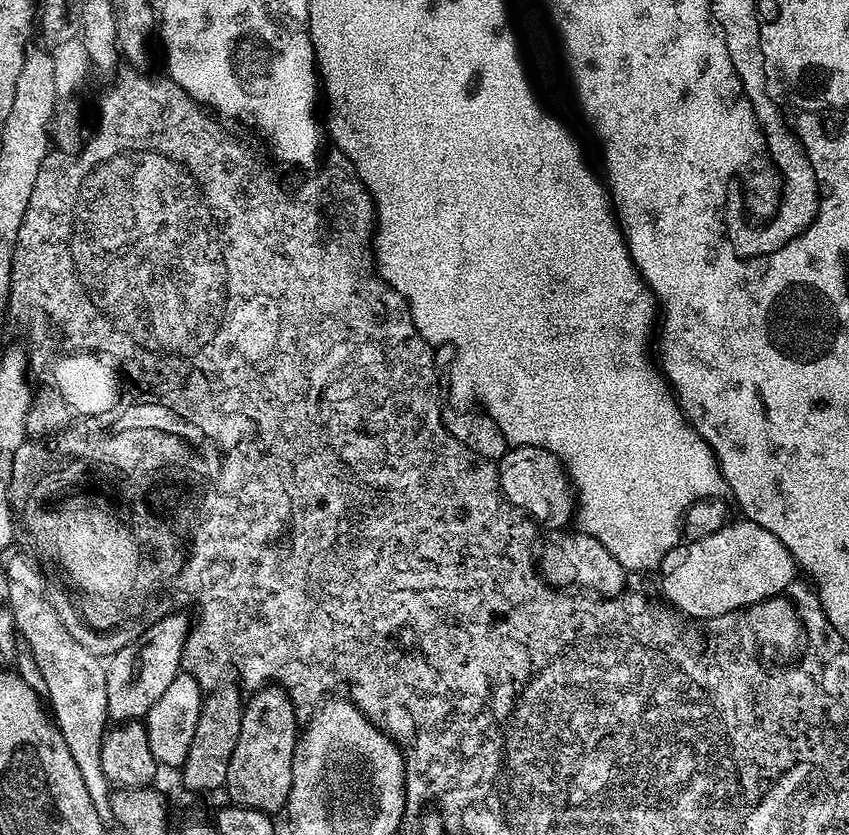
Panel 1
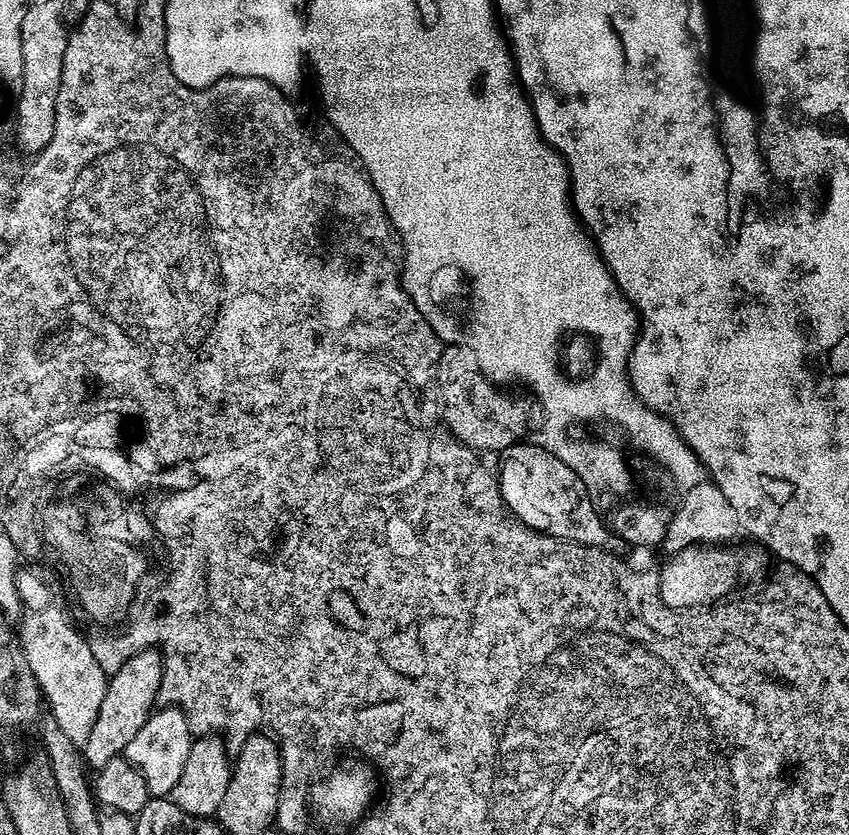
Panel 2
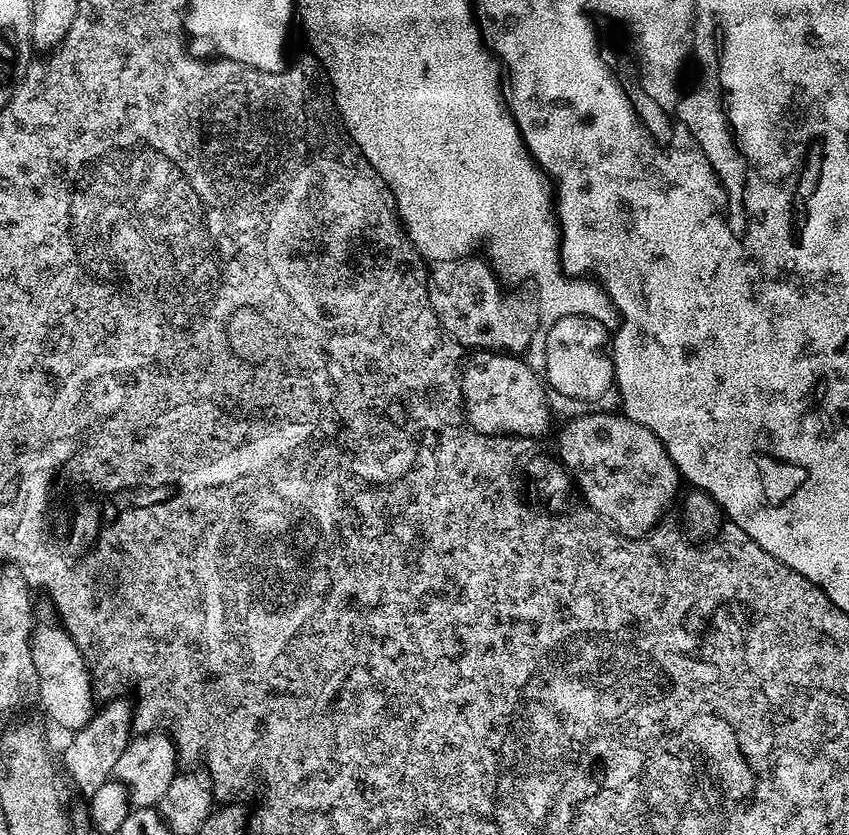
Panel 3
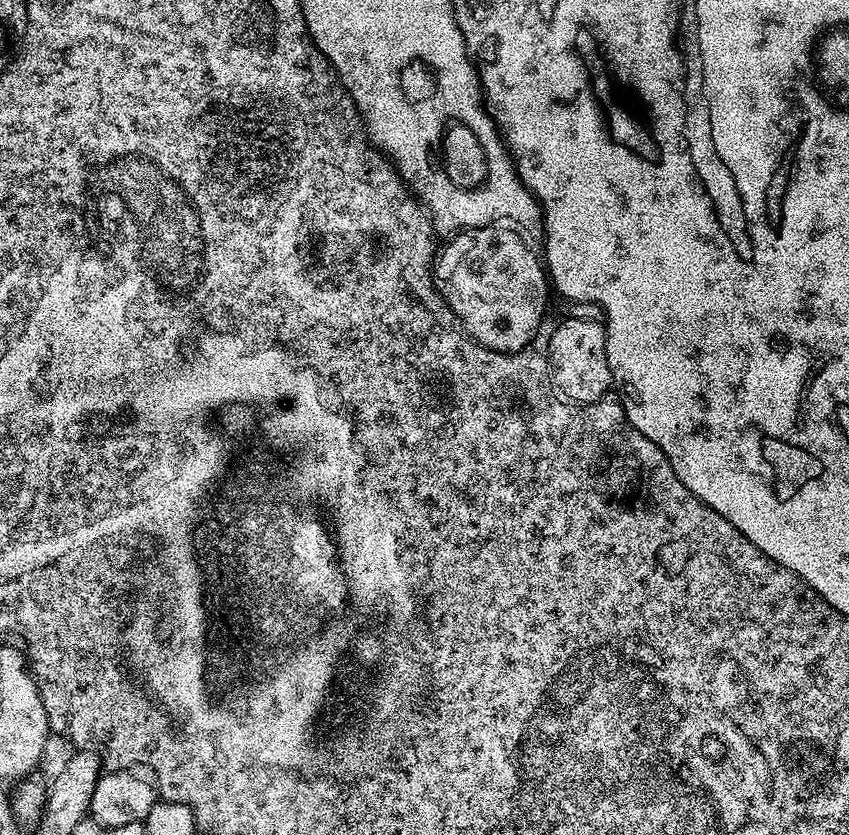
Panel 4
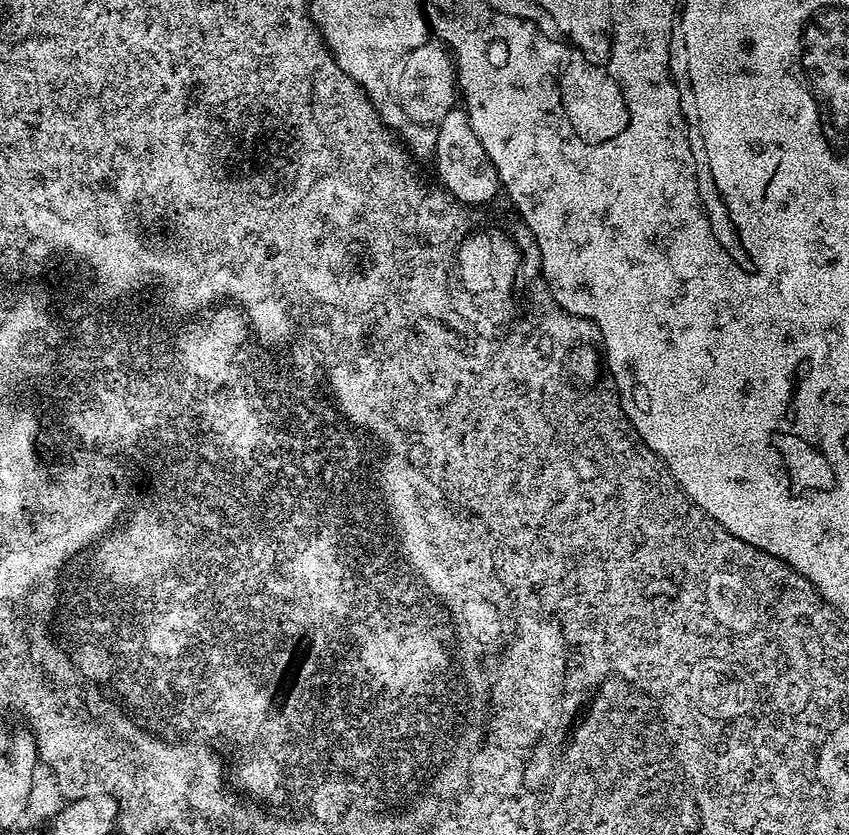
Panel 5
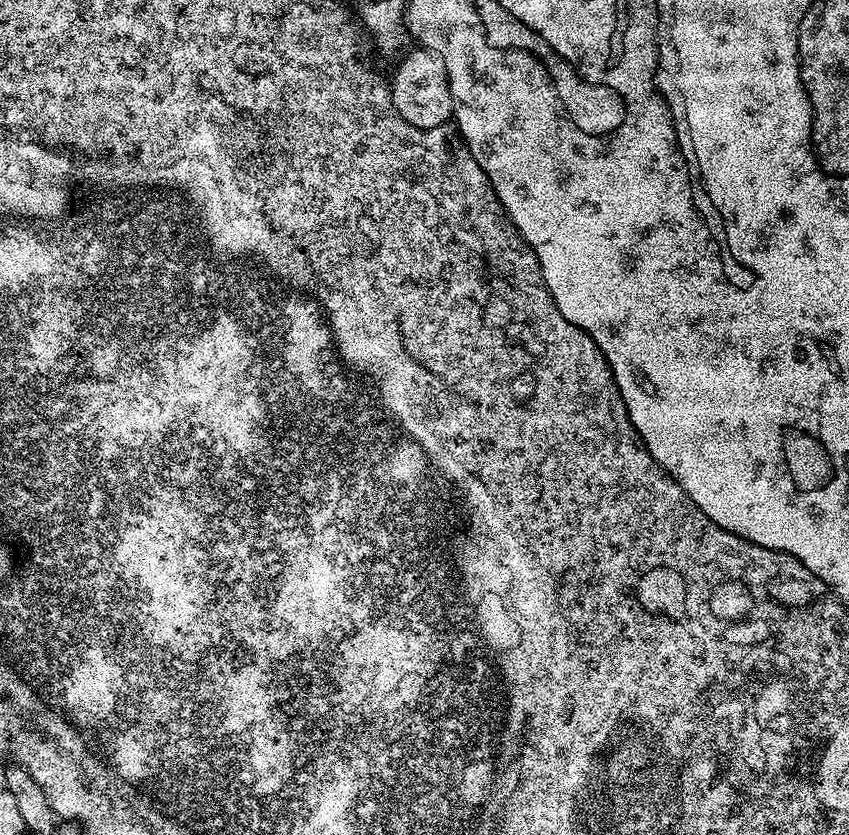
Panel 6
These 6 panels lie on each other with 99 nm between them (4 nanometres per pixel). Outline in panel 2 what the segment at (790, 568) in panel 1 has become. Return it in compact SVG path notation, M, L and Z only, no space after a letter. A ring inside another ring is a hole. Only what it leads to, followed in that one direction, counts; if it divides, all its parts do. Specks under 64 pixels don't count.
M696 545L673 553L668 562L659 569L659 594L663 602L672 609L680 611L698 610L711 607L712 604L727 599L740 582L743 575L752 578L763 572L767 553L758 550L746 550L743 554L719 545Z

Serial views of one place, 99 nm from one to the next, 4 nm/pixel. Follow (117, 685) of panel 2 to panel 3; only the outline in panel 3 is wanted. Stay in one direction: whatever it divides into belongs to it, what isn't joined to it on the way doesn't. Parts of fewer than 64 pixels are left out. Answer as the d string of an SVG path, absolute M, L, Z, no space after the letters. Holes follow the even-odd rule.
M117 698L101 703L93 711L90 722L75 729L72 743L62 753L64 768L68 771L73 786L84 795L84 798L91 798L94 790L98 790L98 786L113 779L118 758L122 758L122 750L126 750L129 740L133 739L133 705L129 701L127 704L126 701L127 699Z

